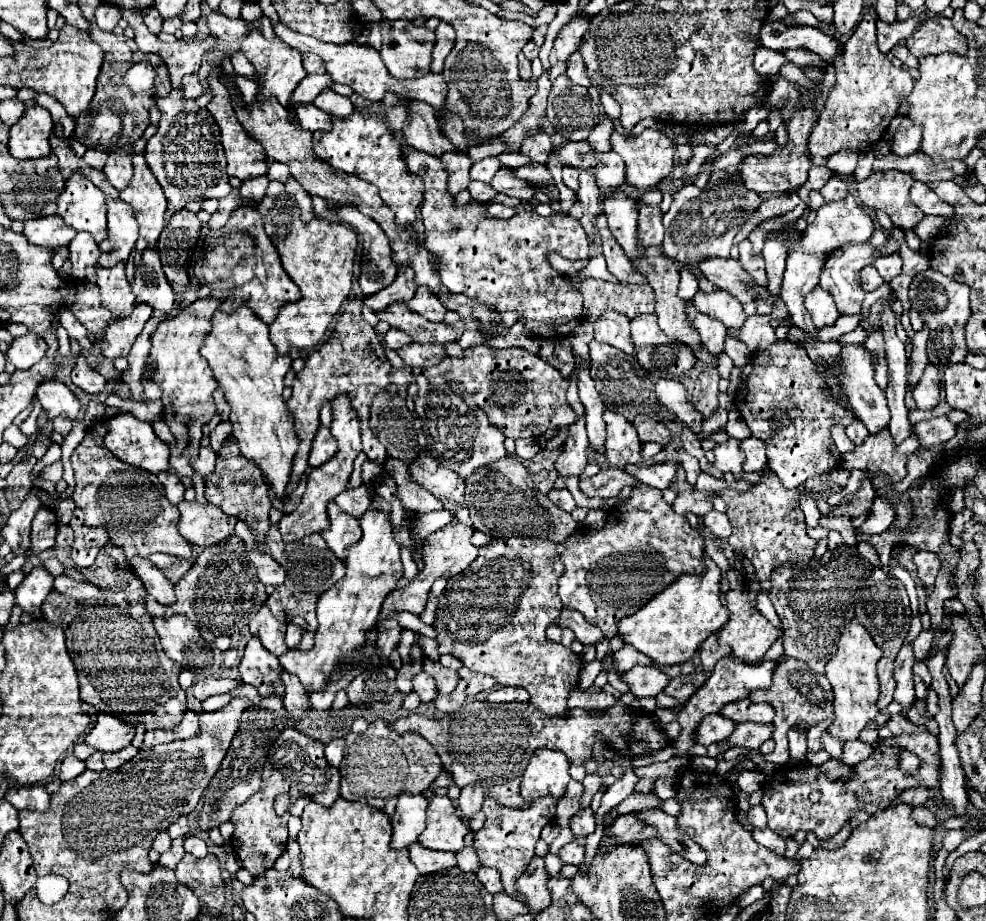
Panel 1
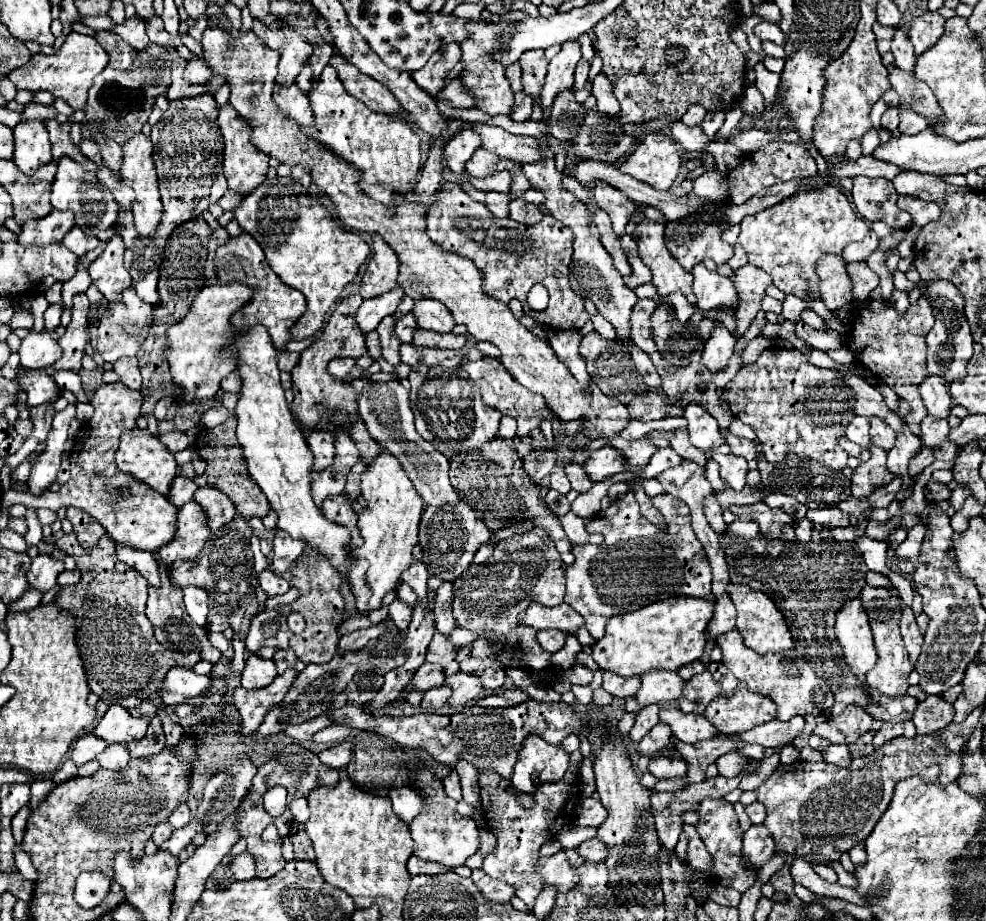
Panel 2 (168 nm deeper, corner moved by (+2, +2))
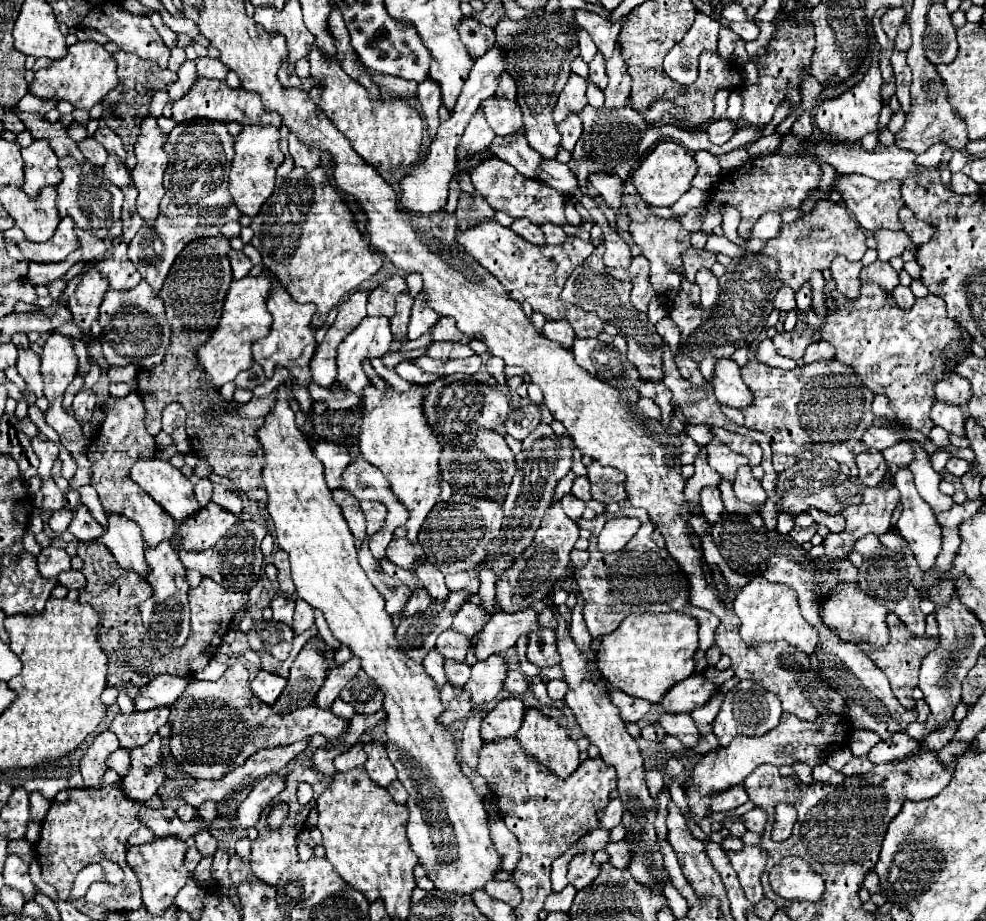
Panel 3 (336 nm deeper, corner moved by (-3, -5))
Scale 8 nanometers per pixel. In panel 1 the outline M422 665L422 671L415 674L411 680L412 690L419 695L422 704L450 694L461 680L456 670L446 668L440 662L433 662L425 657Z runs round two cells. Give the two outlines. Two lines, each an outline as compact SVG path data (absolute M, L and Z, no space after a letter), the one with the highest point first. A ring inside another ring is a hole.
M425 657L422 665L422 671L431 675L432 680L436 684L436 697L446 696L446 694L453 692L461 680L456 670L446 668L442 666L440 662L433 662Z
M421 671L419 674L413 676L413 691L416 695L419 695L421 703L425 704L431 701L435 701L436 698L436 684L432 680L431 675L426 674L426 672Z

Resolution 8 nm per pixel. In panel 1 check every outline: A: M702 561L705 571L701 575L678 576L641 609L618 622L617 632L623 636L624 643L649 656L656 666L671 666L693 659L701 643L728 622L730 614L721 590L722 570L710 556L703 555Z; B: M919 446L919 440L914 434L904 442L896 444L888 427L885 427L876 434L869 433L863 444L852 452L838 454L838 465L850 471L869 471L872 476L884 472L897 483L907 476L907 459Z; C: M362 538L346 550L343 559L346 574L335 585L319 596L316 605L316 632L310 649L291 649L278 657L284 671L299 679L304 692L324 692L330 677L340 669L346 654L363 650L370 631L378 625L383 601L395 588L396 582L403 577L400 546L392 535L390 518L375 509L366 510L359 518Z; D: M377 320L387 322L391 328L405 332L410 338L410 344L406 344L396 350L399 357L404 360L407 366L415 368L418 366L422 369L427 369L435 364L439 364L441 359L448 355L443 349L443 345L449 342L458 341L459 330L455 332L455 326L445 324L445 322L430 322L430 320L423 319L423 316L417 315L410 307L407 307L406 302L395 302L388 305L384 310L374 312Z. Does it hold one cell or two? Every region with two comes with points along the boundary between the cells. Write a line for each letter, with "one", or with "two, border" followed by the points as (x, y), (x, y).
A: one
B: one
C: one
D: two, border (411, 341), (416, 343), (432, 342), (442, 345)

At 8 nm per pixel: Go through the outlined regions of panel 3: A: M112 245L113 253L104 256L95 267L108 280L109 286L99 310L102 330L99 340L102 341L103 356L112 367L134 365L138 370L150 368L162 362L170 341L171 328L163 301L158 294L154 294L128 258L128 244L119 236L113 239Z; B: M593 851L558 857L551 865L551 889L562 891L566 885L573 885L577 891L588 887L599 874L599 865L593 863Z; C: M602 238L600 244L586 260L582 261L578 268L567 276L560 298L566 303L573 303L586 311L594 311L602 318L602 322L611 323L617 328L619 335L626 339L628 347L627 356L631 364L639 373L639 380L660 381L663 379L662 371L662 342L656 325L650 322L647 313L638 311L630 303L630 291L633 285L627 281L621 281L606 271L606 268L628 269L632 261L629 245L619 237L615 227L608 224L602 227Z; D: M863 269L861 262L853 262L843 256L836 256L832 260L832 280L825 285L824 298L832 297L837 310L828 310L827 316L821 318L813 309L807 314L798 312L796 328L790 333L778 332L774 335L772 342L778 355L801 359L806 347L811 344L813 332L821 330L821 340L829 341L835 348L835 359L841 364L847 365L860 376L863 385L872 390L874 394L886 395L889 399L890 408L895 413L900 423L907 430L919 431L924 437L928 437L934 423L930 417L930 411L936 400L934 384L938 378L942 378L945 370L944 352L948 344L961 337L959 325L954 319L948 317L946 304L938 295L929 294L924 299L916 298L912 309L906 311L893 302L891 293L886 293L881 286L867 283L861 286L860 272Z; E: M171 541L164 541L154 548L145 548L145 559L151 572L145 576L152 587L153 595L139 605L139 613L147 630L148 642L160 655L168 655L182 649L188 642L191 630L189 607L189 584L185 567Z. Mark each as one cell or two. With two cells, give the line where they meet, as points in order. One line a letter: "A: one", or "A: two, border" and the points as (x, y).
A: two, border (142, 279), (136, 286), (129, 289), (114, 290), (109, 288)
B: two, border (571, 856), (566, 865), (566, 877), (569, 883)
C: two, border (602, 237), (604, 246), (602, 260), (606, 267)
D: two, border (832, 279), (835, 288), (850, 300), (857, 296), (861, 286)
E: one

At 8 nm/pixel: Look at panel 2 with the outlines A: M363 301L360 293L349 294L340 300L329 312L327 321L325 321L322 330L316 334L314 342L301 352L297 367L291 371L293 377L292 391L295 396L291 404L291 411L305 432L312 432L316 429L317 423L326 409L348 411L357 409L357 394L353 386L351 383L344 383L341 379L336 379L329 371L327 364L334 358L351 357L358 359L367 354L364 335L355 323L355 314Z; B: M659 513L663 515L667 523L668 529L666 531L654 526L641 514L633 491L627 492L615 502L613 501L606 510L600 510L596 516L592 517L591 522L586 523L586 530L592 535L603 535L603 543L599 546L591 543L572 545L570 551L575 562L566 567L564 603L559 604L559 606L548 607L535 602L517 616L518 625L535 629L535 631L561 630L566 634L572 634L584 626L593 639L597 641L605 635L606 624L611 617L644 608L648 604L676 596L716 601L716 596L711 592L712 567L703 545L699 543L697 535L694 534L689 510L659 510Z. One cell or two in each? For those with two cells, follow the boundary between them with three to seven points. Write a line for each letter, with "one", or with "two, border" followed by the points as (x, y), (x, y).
A: one
B: two, border (564, 603), (566, 602), (570, 605), (583, 618), (583, 625)

